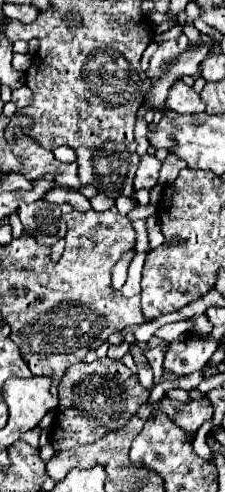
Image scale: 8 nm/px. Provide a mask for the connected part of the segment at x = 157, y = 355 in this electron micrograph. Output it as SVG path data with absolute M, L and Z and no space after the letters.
M157 346L157 348L143 351L145 358L149 358L149 366L155 374L155 384L161 384L161 378L163 378L163 356L165 356L165 352L167 352L167 346Z

